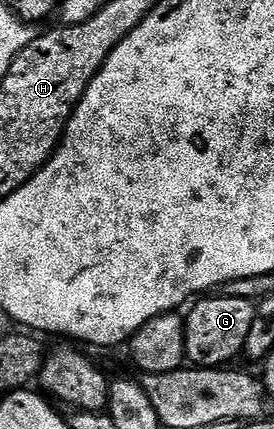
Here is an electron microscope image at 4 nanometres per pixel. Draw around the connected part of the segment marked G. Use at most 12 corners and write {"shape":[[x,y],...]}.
{"shape":[[218,294],[186,313],[192,365],[221,368],[243,352],[254,300]]}

